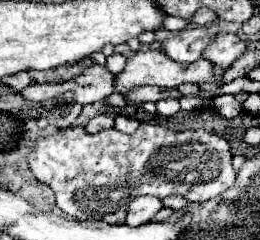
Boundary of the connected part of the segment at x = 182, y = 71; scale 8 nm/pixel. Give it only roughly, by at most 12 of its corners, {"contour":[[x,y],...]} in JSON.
{"contour":[[160,50],[136,52],[116,76],[116,92],[156,84],[210,84],[206,58],[182,64]]}

